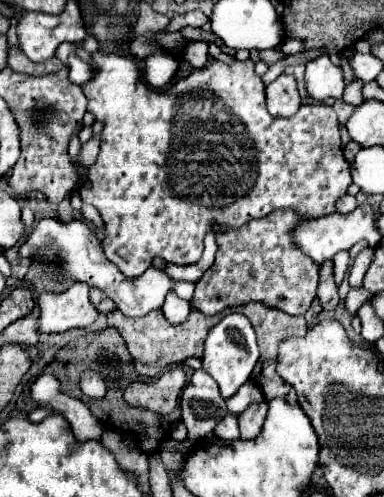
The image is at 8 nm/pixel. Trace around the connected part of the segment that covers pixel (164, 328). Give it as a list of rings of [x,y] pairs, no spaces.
[[[114,310],[108,314],[108,326],[116,328],[120,336],[126,340],[126,346],[130,350],[134,368],[138,376],[158,376],[166,366],[170,364],[180,364],[190,356],[202,354],[204,348],[204,338],[208,336],[208,330],[222,318],[222,314],[216,316],[204,316],[198,310],[192,310],[188,320],[184,324],[172,326],[164,318],[162,310],[154,310],[142,318],[126,318],[120,310]]]

